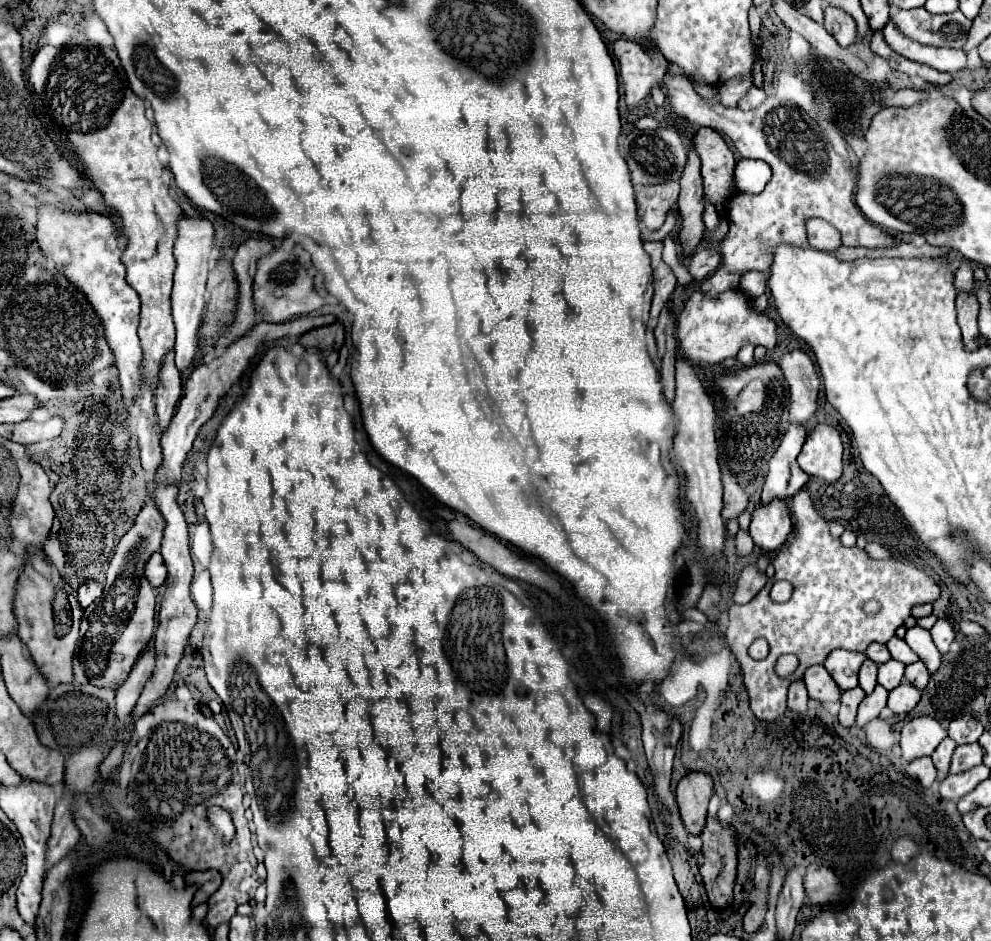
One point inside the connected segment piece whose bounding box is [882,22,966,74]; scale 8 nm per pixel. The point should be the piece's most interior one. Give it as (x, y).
(946, 59)

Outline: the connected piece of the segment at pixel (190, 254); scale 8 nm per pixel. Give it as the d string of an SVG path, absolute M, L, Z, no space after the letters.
M184 218L178 222L178 240L174 244L176 256L176 272L174 272L174 288L172 288L172 318L176 324L176 366L178 370L186 370L196 352L198 352L198 330L202 326L202 314L206 310L206 276L210 266L214 228L206 218Z

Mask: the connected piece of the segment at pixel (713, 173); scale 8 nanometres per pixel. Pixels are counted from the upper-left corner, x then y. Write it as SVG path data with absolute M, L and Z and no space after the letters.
M700 128L694 134L694 148L702 162L704 198L714 204L722 216L730 206L730 196L734 194L734 154L730 152L724 138L710 128Z

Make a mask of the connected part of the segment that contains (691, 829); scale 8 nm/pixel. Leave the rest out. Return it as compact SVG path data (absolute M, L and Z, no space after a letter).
M704 772L686 774L676 788L676 800L688 834L698 836L706 824L706 810L712 796L712 778Z

